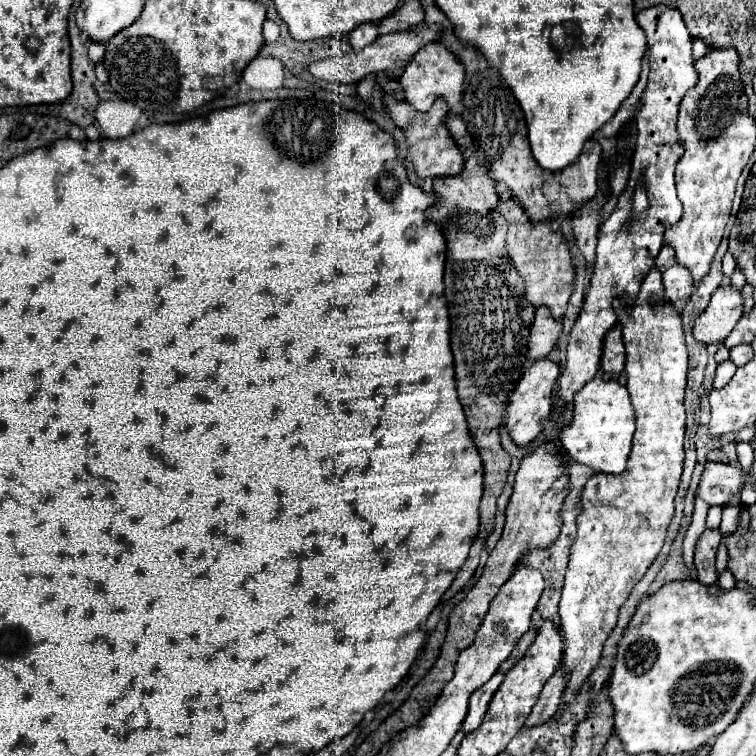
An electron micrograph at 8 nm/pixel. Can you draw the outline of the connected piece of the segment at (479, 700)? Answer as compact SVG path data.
M496 672L486 684L482 684L478 690L474 690L474 694L470 696L470 706L468 706L466 720L462 722L464 732L472 732L480 726L480 722L482 722L486 710L488 710L488 702L490 702L492 694L496 692L496 688L500 686L502 680L504 680L504 674Z

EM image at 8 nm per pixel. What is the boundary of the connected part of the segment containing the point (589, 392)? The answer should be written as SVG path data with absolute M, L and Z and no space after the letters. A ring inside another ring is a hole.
M592 378L576 392L572 420L560 428L560 444L574 462L594 472L620 474L626 468L634 436L634 408L626 386L616 380Z

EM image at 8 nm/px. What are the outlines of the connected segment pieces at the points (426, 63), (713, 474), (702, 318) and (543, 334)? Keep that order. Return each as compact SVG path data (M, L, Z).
M430 42L410 58L398 82L404 90L408 104L412 104L418 112L426 112L436 98L444 98L448 104L458 102L464 82L464 66L456 60L456 56L450 50L444 48L442 42Z
M706 462L696 496L700 496L710 506L724 506L742 488L742 484L744 484L742 470L730 464Z
M730 284L720 286L708 308L694 322L694 338L702 344L720 344L742 316L742 296Z
M544 306L536 308L536 314L534 314L534 320L530 326L530 336L528 336L526 358L528 360L544 358L552 350L552 346L558 342L560 330L562 330L560 322L556 322L552 318L548 308L544 308Z

